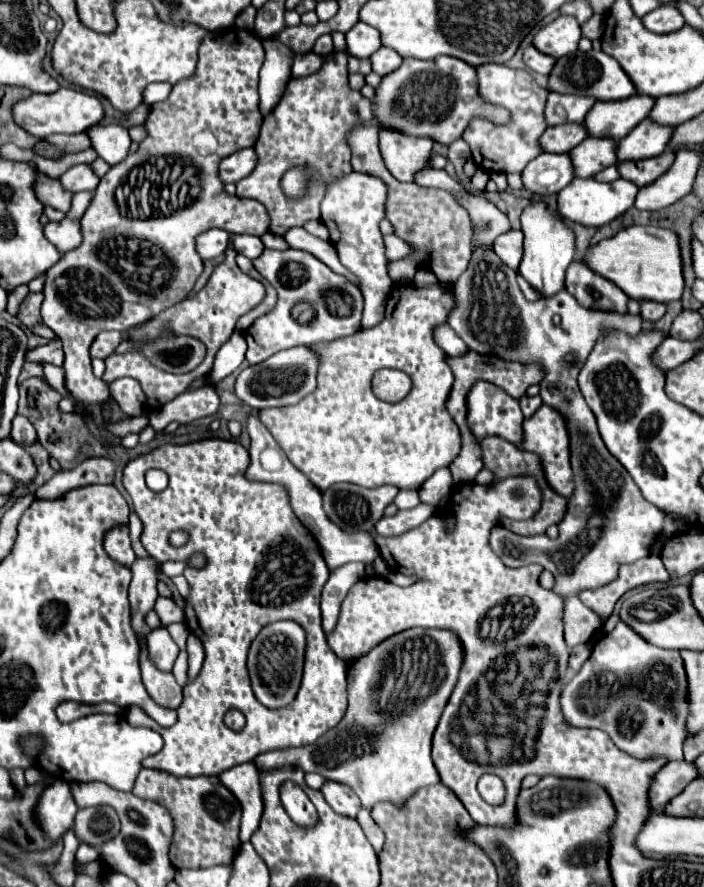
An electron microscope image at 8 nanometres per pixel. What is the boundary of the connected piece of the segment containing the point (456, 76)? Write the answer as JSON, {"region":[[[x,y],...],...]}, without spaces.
{"region":[[[438,56],[432,60],[418,60],[418,58],[404,58],[402,66],[394,72],[382,76],[382,82],[376,88],[374,96],[374,122],[376,126],[390,128],[408,136],[426,136],[438,144],[450,146],[454,140],[462,138],[472,114],[490,116],[490,110],[496,108],[476,94],[476,68],[466,64],[464,60],[456,60],[452,56]]]}

